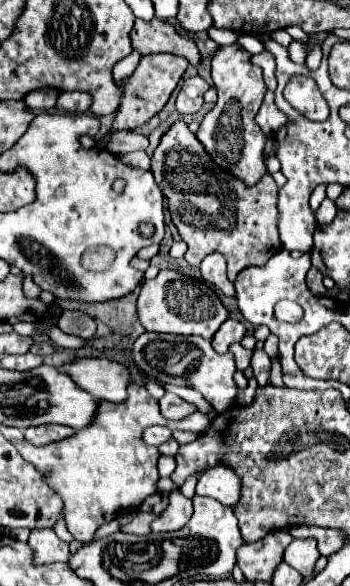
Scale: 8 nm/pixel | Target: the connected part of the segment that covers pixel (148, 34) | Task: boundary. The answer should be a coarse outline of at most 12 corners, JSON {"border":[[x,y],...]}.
{"border":[[135,20],[133,48],[141,56],[171,52],[201,62],[195,42],[165,20]]}

